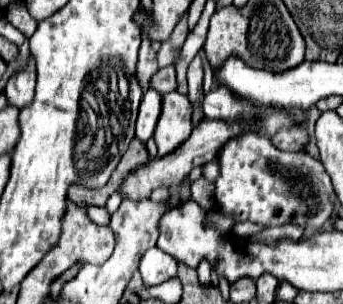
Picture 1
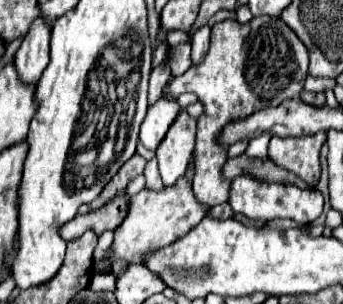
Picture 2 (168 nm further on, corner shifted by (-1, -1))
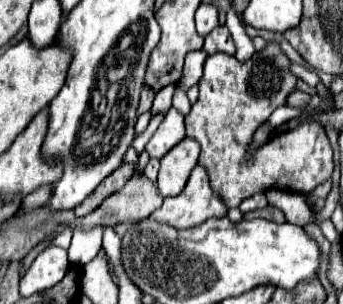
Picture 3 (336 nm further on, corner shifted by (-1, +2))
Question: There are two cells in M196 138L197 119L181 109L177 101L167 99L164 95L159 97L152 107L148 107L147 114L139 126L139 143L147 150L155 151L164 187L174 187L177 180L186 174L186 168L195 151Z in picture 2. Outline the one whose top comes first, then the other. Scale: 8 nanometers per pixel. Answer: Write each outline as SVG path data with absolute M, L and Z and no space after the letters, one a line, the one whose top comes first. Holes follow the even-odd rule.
M165 95L159 97L156 104L148 107L147 114L139 126L139 143L147 150L157 150L180 111L177 101L167 99Z
M181 109L176 121L155 150L164 187L174 187L177 180L184 177L186 168L195 151L197 138L197 119Z

